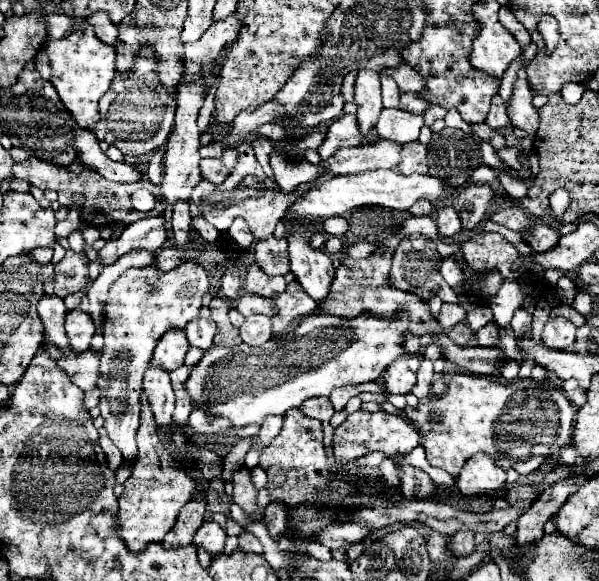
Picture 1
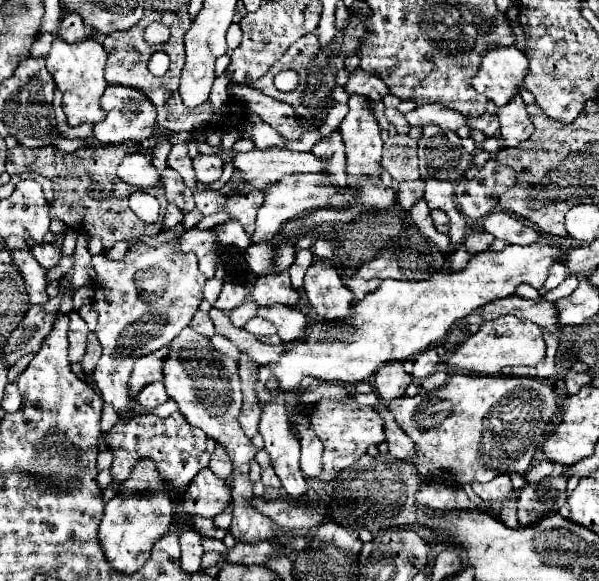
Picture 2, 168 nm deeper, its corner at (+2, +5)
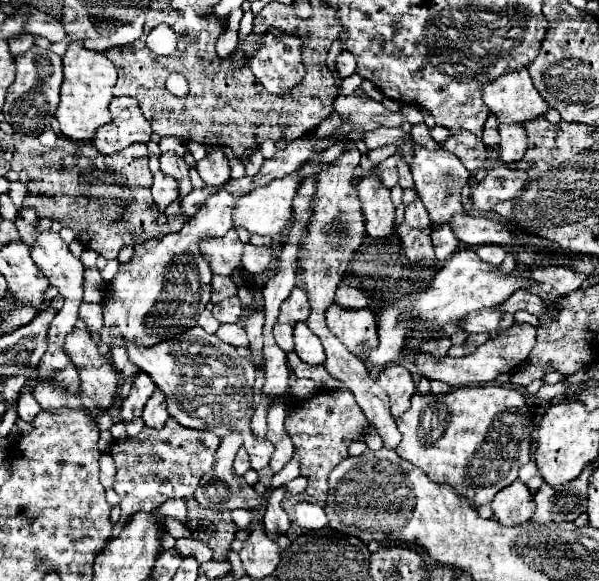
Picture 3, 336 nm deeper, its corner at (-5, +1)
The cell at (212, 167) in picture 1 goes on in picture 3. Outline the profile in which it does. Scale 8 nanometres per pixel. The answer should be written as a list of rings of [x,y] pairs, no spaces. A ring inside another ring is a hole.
[[[217,149],[203,157],[197,163],[197,173],[209,187],[221,187],[223,183],[229,181],[229,161],[227,157]]]

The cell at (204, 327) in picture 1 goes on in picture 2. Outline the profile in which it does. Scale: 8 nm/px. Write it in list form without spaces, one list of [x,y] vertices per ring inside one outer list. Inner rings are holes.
[[[200,309],[194,313],[190,327],[192,327],[194,331],[198,331],[200,335],[208,337],[208,339],[214,335],[214,325],[212,325],[212,319],[208,317],[208,313],[204,313],[204,311],[200,311]]]

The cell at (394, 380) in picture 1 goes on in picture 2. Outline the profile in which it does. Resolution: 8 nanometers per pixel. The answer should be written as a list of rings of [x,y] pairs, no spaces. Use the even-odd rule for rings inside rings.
[[[402,363],[382,365],[382,369],[378,369],[378,373],[374,375],[374,387],[378,389],[378,395],[382,397],[384,403],[402,397],[408,383],[410,383],[410,375],[402,369]]]

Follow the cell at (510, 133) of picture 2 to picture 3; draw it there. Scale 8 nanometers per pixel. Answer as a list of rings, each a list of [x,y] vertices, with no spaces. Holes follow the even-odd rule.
[[[499,125],[499,157],[507,161],[519,161],[523,159],[527,151],[527,129],[525,125]]]

